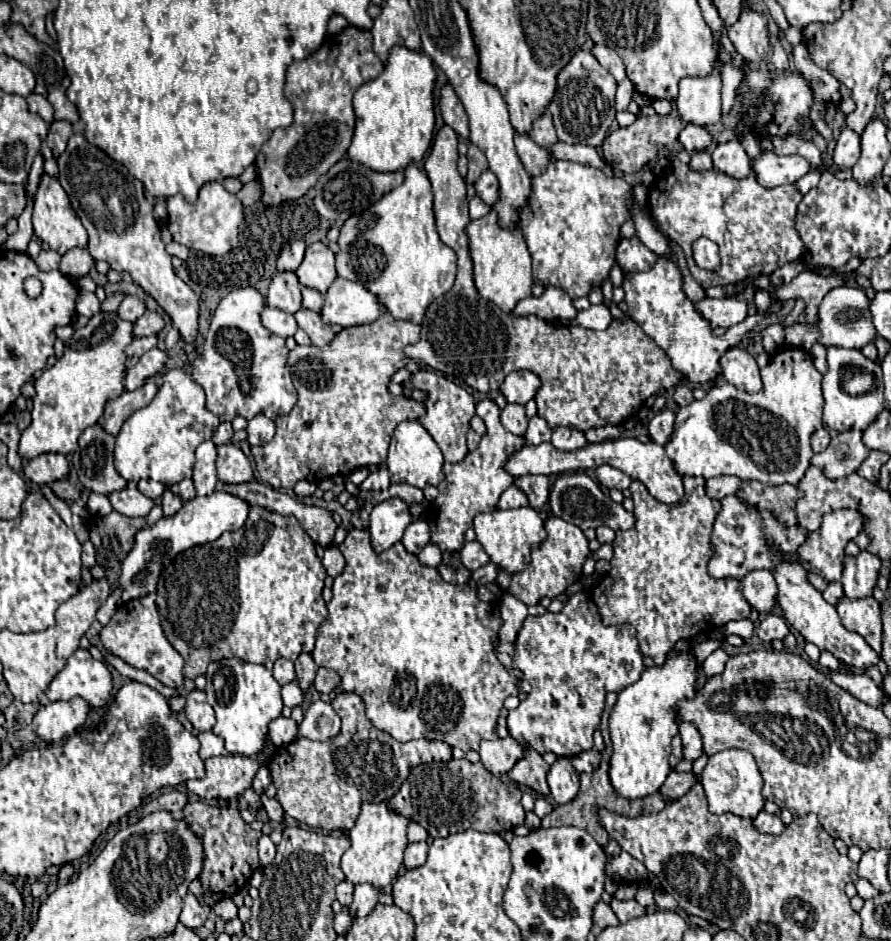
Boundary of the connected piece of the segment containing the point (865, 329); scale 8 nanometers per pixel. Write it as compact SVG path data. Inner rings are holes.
M843 284L829 290L829 294L819 304L819 314L815 324L795 323L785 328L785 342L805 352L809 352L815 343L823 344L825 348L829 346L863 348L869 342L873 342L873 338L875 338L875 326L869 314L869 298L861 288L851 284Z

